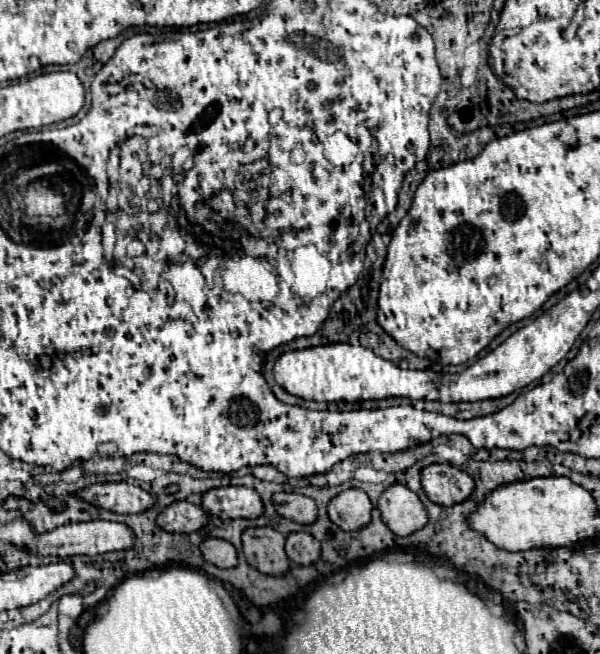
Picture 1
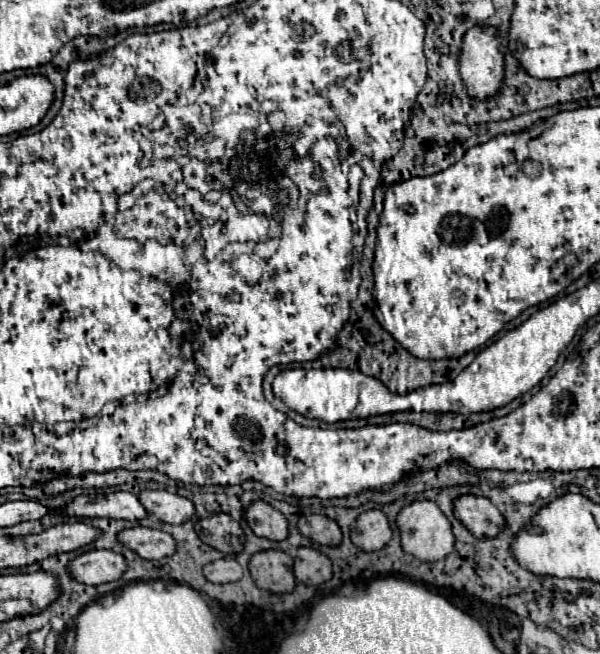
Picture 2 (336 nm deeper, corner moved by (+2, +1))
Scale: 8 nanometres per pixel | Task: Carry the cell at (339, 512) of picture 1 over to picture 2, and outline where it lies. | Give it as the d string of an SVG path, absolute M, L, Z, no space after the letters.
M381 510L363 512L351 526L351 542L365 552L381 550L391 540L391 536L393 530Z

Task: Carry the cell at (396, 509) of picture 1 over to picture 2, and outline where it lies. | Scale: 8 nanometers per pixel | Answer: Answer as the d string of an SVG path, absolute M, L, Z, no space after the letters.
M417 500L405 506L397 516L397 526L401 530L401 546L407 554L413 554L415 558L423 562L437 562L437 560L443 560L447 554L451 554L451 548L455 544L451 522L447 520L447 516L439 510L435 502Z

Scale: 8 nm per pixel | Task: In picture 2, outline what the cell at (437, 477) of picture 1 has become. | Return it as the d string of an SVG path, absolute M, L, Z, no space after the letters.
M461 496L455 500L455 516L475 538L495 538L505 528L503 514L483 496Z

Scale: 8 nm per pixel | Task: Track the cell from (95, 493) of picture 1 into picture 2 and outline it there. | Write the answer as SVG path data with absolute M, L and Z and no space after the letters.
M145 490L139 494L139 500L149 514L161 518L167 524L183 524L195 514L195 506L191 500L167 490Z

